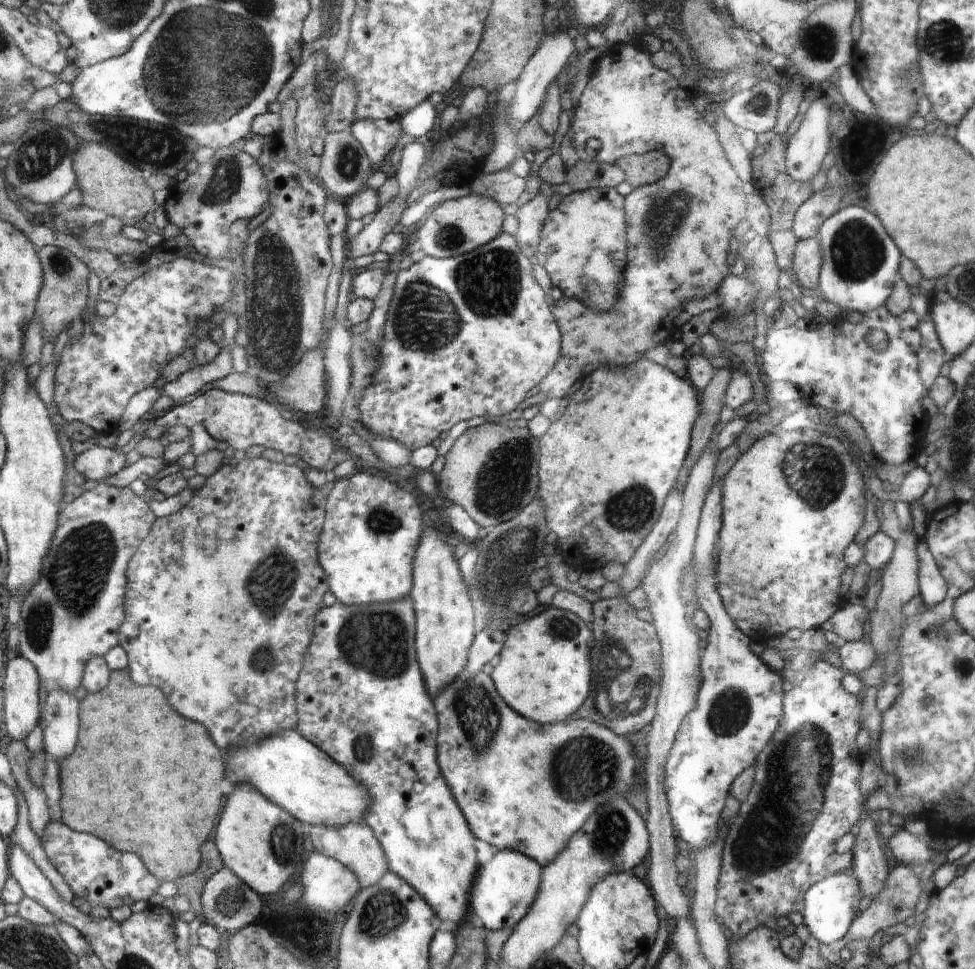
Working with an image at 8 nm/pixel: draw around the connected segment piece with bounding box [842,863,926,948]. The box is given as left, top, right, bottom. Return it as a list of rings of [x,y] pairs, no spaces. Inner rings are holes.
[[[896,864],[885,880],[882,892],[872,900],[868,909],[860,913],[859,918],[851,924],[848,934],[844,935],[842,940],[844,947],[852,948],[852,943],[856,940],[870,940],[876,932],[894,924],[904,924],[905,920],[916,916],[916,912],[920,912],[920,894],[924,892],[925,884],[922,880],[922,888],[920,888],[920,876],[917,876],[907,864]]]

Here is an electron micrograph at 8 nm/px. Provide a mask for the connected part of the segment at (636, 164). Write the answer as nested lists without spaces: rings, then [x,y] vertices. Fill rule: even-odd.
[[[656,150],[644,156],[628,156],[628,160],[620,160],[618,166],[624,168],[624,172],[628,172],[626,182],[632,188],[638,188],[638,186],[646,186],[664,178],[668,172],[670,160],[664,152]]]

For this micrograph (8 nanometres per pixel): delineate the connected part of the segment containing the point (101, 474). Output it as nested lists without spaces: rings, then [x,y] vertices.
[[[94,443],[88,450],[81,453],[72,465],[80,474],[86,476],[88,480],[98,480],[98,482],[103,482],[102,480],[104,480],[104,478],[118,474],[120,470],[124,470],[124,468],[131,464],[129,455],[122,454],[122,452],[118,451],[120,451],[118,448],[104,448],[104,446],[99,446]]]

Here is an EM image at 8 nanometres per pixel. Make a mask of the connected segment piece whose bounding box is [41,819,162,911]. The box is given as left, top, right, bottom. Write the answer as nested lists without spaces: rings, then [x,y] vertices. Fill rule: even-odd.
[[[53,819],[42,839],[47,856],[53,866],[63,875],[74,894],[90,901],[94,906],[104,906],[109,911],[120,906],[132,906],[140,900],[149,902],[160,890],[161,880],[156,878],[149,866],[138,854],[116,850],[106,840],[94,834],[82,834],[63,820]]]

